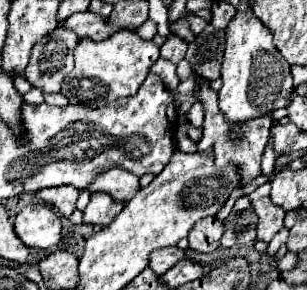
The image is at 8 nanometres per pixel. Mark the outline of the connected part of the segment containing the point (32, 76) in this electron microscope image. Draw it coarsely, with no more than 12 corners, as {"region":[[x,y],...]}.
{"region":[[64,26],[34,44],[26,80],[60,92],[78,36]]}

